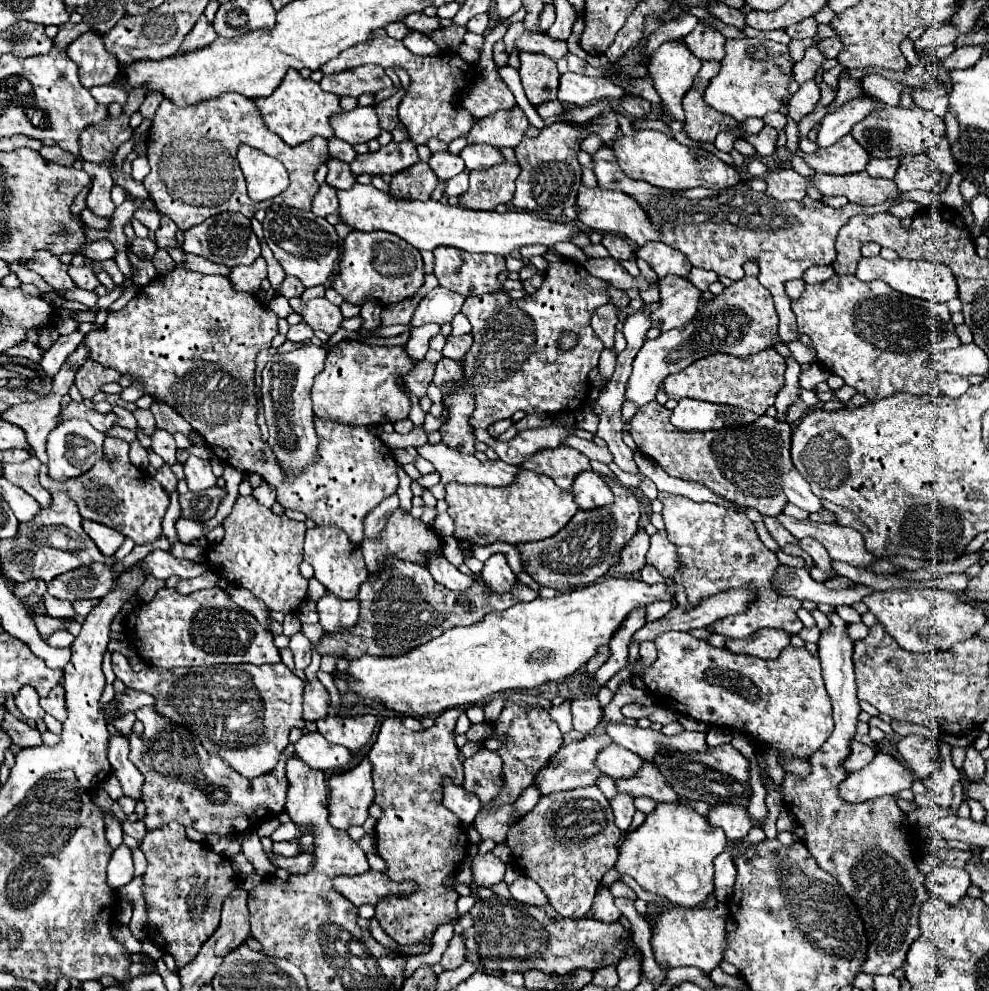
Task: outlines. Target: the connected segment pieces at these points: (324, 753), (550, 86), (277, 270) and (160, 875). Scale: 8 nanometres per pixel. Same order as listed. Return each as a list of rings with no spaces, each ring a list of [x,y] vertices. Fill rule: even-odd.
[[[318,731],[302,735],[294,743],[294,751],[304,763],[320,771],[338,771],[350,761],[348,749],[328,743]]]
[[[520,53],[520,79],[526,91],[526,97],[532,105],[540,105],[544,101],[556,99],[558,91],[558,69],[556,61],[548,57],[540,57],[538,53]]]
[[[262,243],[262,255],[264,255],[266,263],[268,263],[268,279],[272,283],[272,289],[278,293],[282,281],[286,279],[286,273],[282,269],[282,265],[274,259],[274,255],[272,255],[272,251],[270,251],[270,247],[266,243]]]
[[[168,823],[146,833],[140,849],[148,861],[142,891],[148,905],[148,925],[156,929],[154,943],[170,953],[178,967],[184,967],[216,931],[222,903],[238,887],[238,875],[228,859],[220,857],[204,843],[188,839],[180,823]]]

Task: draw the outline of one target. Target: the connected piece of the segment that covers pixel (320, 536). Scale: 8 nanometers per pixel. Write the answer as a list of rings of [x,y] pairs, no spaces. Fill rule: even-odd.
[[[314,527],[306,531],[304,561],[308,561],[314,567],[314,577],[326,587],[326,591],[336,595],[338,599],[354,599],[358,595],[360,585],[368,579],[360,547],[348,543],[348,537],[336,527]]]

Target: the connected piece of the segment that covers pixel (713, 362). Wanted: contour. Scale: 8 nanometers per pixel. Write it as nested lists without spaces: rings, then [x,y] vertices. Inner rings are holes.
[[[764,349],[748,355],[746,359],[736,359],[726,353],[712,353],[700,361],[694,361],[690,367],[680,373],[672,373],[664,379],[664,391],[668,399],[700,399],[708,403],[736,405],[744,407],[756,415],[764,415],[770,405],[776,401],[776,393],[784,385],[784,357],[776,349]]]

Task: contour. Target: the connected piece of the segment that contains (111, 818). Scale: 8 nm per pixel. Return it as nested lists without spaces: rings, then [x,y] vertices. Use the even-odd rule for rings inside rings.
[[[110,811],[104,813],[104,821],[106,821],[106,837],[110,841],[110,845],[116,849],[122,843],[122,829],[120,829],[120,821],[116,815],[112,815]]]

